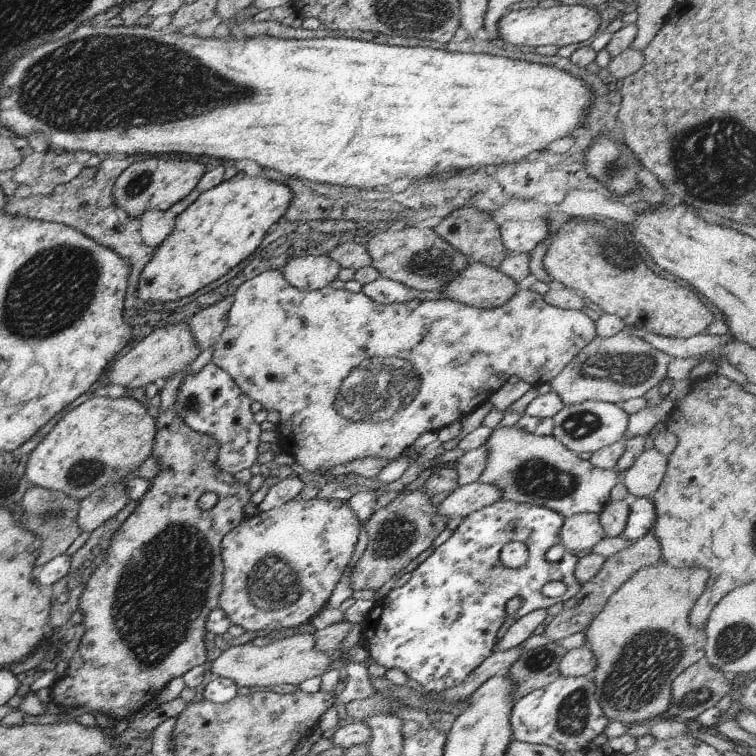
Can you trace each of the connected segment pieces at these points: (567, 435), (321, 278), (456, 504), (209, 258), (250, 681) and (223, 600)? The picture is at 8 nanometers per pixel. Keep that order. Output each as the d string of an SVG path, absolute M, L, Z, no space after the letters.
M589 400L564 406L556 416L553 416L553 420L554 430L551 434L558 442L576 454L592 454L624 439L630 415L622 409L620 404Z
M329 255L296 257L283 268L283 277L290 285L305 291L317 291L330 285L341 266Z
M479 480L467 485L459 485L440 504L436 510L442 518L466 518L473 512L482 510L502 499L503 492L496 486L482 484Z
M239 172L200 194L176 216L174 230L157 246L152 260L142 270L136 296L152 304L179 300L214 284L214 280L246 261L260 246L269 228L280 222L288 206L292 206L292 190L288 184L278 184L265 175L265 172L259 176Z
M296 634L287 638L277 639L266 646L254 646L248 642L233 645L212 662L212 674L230 678L238 687L267 688L290 684L298 686L314 676L322 676L330 666L330 657L322 650L316 650L316 639L311 634Z
M316 498L308 501L292 501L284 506L273 508L267 511L261 511L258 515L246 517L236 528L233 528L220 543L222 548L222 564L223 568L223 581L222 592L220 592L220 598L218 601L218 607L220 607L226 613L226 616L230 618L230 622L238 624L248 631L267 631L268 634L274 630L286 630L288 628L298 628L298 626L305 622L310 622L314 616L316 616L322 608L326 606L333 590L336 588L342 574L348 567L349 562L356 550L356 544L358 543L360 536L360 529L362 523L358 521L358 518L354 514L354 511L350 509L350 504L344 502L344 500L328 500L328 498Z

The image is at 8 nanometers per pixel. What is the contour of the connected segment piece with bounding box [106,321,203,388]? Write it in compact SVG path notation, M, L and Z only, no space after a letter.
M188 321L156 329L153 334L143 340L126 354L120 354L108 366L106 378L112 384L122 384L126 388L144 388L158 379L168 380L180 372L187 372L187 368L197 359L203 349L196 346L194 334L188 328Z

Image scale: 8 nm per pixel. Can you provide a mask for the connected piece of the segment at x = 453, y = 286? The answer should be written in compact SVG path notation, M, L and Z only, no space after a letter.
M470 260L468 266L439 292L446 299L492 309L504 306L518 290L518 283L506 273L490 267L487 262Z

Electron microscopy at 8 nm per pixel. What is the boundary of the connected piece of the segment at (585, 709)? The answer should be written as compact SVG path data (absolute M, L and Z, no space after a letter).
M586 675L558 678L540 690L518 696L510 714L513 740L548 745L562 752L582 750L610 724L600 699L593 678Z

